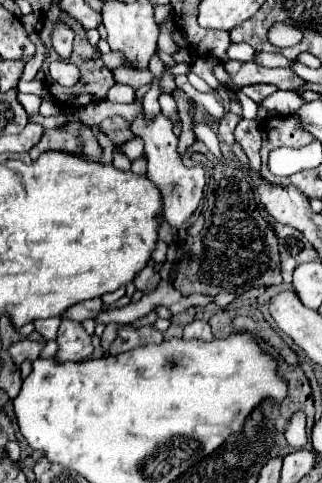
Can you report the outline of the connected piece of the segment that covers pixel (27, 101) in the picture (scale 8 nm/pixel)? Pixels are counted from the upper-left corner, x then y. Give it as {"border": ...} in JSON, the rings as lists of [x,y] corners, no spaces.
{"border":[[[20,93],[20,95],[18,95],[18,101],[22,103],[22,107],[26,109],[26,113],[28,113],[28,115],[36,113],[36,111],[38,111],[38,107],[40,107],[40,103],[42,103],[43,100],[52,101],[53,97],[49,93],[44,96],[24,95],[24,93]]]}

